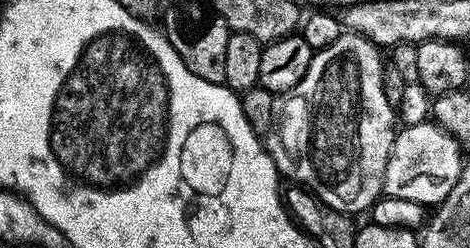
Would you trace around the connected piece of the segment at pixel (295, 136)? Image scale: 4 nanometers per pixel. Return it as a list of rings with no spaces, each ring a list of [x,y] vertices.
[[[344,33],[336,41],[332,41],[332,45],[328,45],[328,49],[313,52],[313,59],[308,65],[307,73],[292,91],[285,96],[286,104],[281,104],[280,115],[282,119],[282,143],[286,146],[288,154],[294,158],[294,167],[298,170],[298,175],[303,184],[309,190],[313,191],[323,203],[327,203],[332,209],[344,211],[347,213],[355,213],[354,211],[369,212],[375,201],[380,198],[384,191],[384,177],[386,176],[386,166],[390,160],[390,150],[394,144],[396,134],[396,126],[394,127],[394,119],[396,123],[396,109],[388,103],[385,96],[384,66],[382,67],[382,55],[377,43],[366,39],[363,35],[353,33]]]

